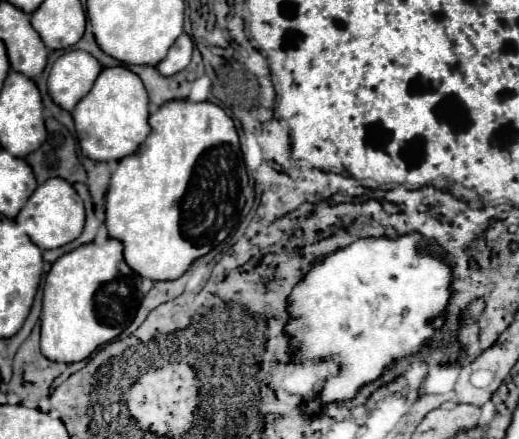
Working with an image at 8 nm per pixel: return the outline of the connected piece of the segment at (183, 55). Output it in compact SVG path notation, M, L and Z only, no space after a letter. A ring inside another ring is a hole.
M181 33L177 37L177 41L173 43L173 47L169 49L167 57L157 65L159 73L169 77L169 75L175 75L175 73L183 71L191 61L191 53L193 53L193 41L187 33Z

